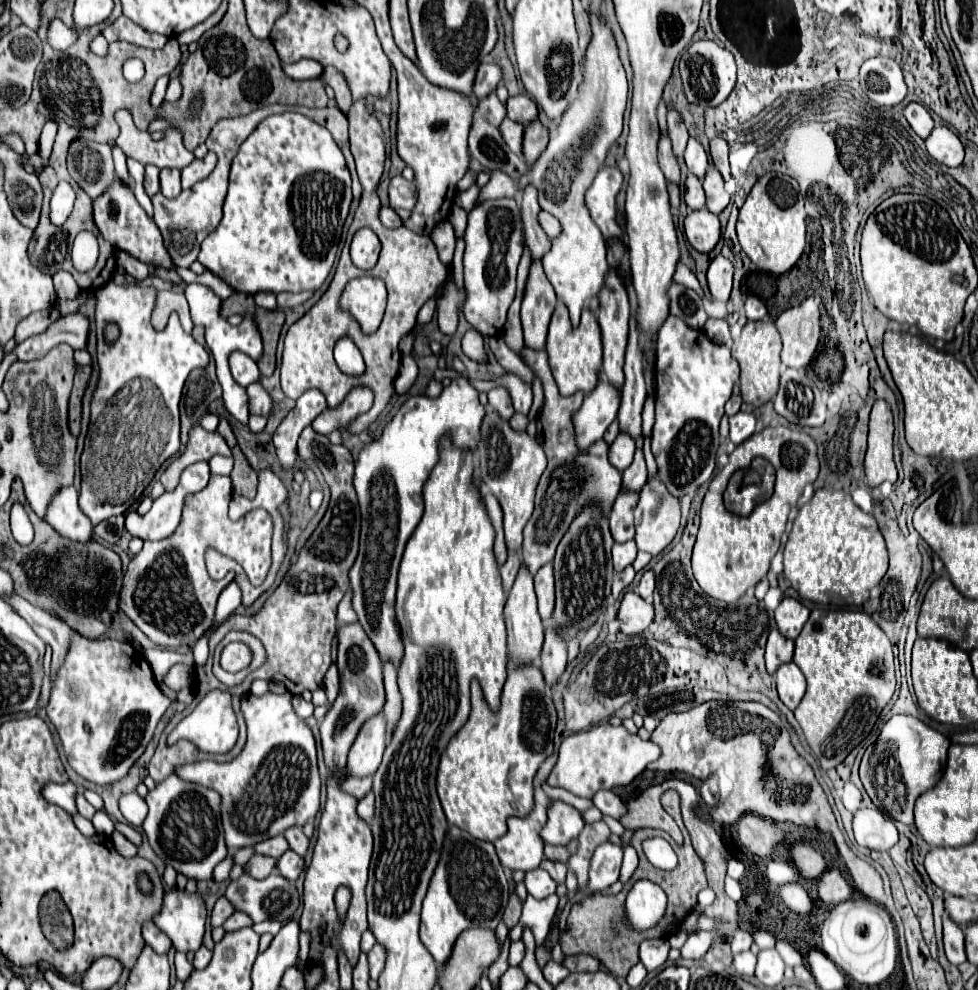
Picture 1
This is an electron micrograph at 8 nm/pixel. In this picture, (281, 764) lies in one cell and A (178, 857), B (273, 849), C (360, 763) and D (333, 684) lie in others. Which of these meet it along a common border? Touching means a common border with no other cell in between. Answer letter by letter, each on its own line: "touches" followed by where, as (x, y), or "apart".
A: touches (220, 804)
B: touches (268, 838)
C: apart
D: apart

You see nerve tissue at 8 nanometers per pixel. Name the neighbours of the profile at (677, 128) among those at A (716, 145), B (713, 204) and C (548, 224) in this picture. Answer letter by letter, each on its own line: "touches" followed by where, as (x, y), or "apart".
A: apart
B: apart
C: apart

